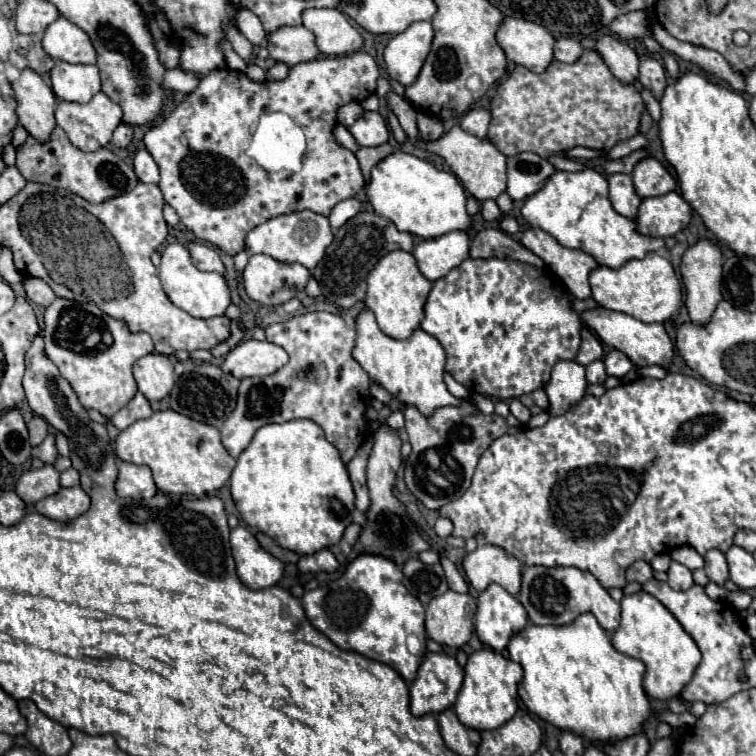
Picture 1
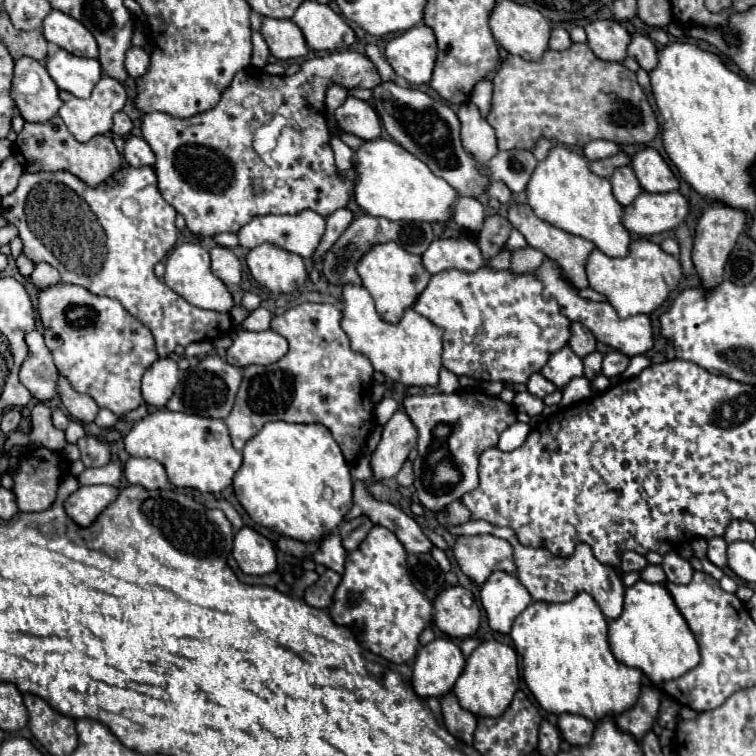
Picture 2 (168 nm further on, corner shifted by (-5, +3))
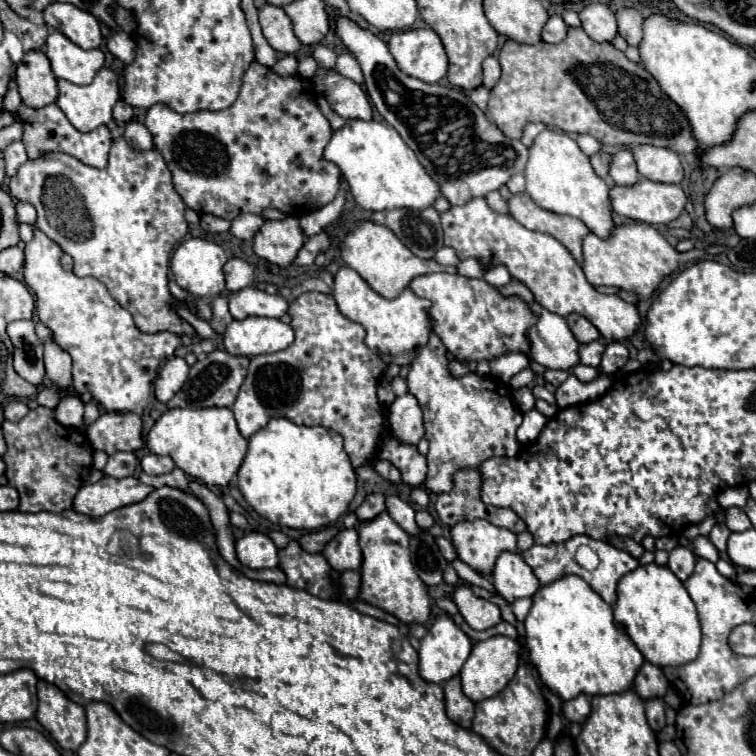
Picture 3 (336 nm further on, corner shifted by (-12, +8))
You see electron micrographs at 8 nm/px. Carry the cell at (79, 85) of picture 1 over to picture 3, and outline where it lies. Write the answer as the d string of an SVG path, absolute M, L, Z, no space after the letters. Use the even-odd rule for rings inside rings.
M52 32L48 36L46 56L56 78L68 80L72 84L90 84L104 66L102 50L82 50L60 32Z

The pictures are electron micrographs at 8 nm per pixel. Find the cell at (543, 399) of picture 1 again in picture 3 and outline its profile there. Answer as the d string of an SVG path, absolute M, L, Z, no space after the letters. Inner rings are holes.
M546 370L544 372L544 380L552 386L560 386L566 378L568 378L568 372L564 372L564 370Z

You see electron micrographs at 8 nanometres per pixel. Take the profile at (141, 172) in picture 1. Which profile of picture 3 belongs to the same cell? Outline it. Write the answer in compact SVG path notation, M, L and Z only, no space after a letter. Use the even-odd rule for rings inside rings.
M134 120L128 122L128 124L126 124L124 138L126 138L126 142L128 142L128 146L130 146L132 150L144 152L144 150L152 150L152 148L154 148L152 134L150 134L148 128L146 128L144 124L140 124L140 122L134 122Z

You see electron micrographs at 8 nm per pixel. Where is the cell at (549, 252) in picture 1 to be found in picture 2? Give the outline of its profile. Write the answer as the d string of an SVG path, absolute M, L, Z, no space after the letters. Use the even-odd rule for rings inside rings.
M513 203L513 205L509 207L507 219L509 219L509 223L527 239L527 243L529 243L531 247L535 247L535 249L543 251L547 257L555 259L555 261L563 267L565 275L569 277L569 281L571 281L577 289L585 289L585 287L589 285L589 283L587 283L587 275L585 275L585 263L587 263L589 253L595 249L595 245L593 245L591 241L587 241L587 239L583 239L583 237L577 237L577 235L571 235L571 233L567 233L567 231L551 225L551 223L541 221L541 219L531 211L529 205L517 205L517 203Z

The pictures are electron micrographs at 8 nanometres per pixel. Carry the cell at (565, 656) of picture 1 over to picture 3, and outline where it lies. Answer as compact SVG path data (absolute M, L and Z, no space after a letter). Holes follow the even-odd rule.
M564 576L532 596L532 608L524 620L530 662L536 666L542 684L560 700L580 694L620 694L634 686L644 656L614 624L612 606L596 594L580 576Z

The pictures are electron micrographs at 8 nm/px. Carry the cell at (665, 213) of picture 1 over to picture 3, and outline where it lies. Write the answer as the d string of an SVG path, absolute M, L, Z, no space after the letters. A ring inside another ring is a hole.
M640 178L640 182L630 188L612 186L610 202L612 202L612 210L616 214L626 216L630 220L646 222L646 224L670 224L672 220L676 220L682 214L686 202L688 202L688 196L684 194L682 186L678 186L678 184L658 184L658 182Z

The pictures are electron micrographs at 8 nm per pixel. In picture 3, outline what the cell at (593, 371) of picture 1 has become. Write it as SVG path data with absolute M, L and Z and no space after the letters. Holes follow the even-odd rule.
M590 342L588 346L584 346L584 344L580 346L580 362L586 366L598 368L602 354L604 354L604 344L600 344L600 342Z

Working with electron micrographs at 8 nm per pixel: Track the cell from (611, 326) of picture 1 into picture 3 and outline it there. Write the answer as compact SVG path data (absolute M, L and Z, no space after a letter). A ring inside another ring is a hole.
M472 198L472 202L466 202L464 206L452 206L440 218L446 246L452 246L462 258L478 258L486 268L492 264L504 264L514 278L532 290L534 300L546 310L560 316L568 316L572 312L582 314L608 342L626 340L640 328L642 318L636 304L624 302L620 296L596 292L572 254L556 238L524 228L512 216L492 212L484 198Z

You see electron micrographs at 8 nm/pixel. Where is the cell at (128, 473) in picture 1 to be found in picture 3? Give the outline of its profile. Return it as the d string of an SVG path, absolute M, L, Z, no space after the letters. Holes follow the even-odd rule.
M144 454L140 460L140 466L146 474L156 476L156 474L166 474L172 472L174 462L170 456L158 456L158 454Z

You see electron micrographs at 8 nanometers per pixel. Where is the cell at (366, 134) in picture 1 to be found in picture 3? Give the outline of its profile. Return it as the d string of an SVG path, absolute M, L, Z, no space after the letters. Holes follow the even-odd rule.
M318 70L314 78L318 92L326 92L330 108L346 120L372 120L372 104L362 86L340 76L338 72Z

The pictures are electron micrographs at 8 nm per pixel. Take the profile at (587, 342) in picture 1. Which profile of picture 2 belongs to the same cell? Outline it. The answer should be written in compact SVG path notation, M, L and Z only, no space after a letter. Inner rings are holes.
M571 323L571 337L569 337L569 347L575 351L575 355L585 357L595 351L595 337L593 333L581 325L581 323Z

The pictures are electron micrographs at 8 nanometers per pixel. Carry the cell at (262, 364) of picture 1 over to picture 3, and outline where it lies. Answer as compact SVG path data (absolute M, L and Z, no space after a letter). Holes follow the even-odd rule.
M246 318L226 326L224 346L234 356L258 356L288 348L294 330L276 318Z

